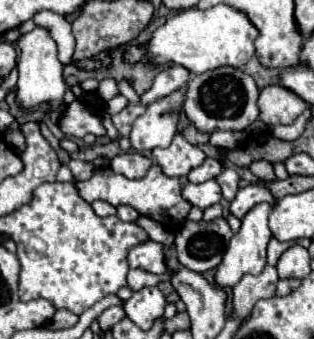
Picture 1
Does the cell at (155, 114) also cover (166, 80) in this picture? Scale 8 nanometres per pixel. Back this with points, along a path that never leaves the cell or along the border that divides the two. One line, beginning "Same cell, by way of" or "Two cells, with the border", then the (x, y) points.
Two cells, with the border (147, 105), (169, 96), (176, 90), (184, 89)

